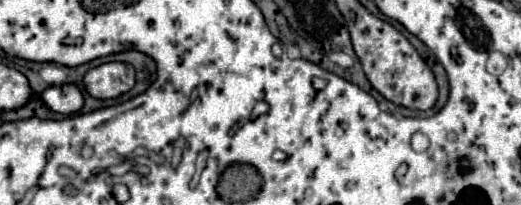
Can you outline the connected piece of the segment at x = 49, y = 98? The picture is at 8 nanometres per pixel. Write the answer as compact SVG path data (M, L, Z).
M66 83L66 85L58 85L58 87L48 87L42 93L44 103L62 115L72 115L78 113L84 105L84 97L82 91L74 85L74 83Z

